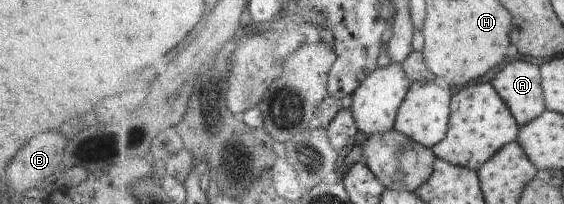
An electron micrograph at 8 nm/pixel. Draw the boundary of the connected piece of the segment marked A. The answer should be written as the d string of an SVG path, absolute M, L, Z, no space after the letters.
M516 60L495 76L492 83L522 127L534 123L548 109L543 69L538 64Z

